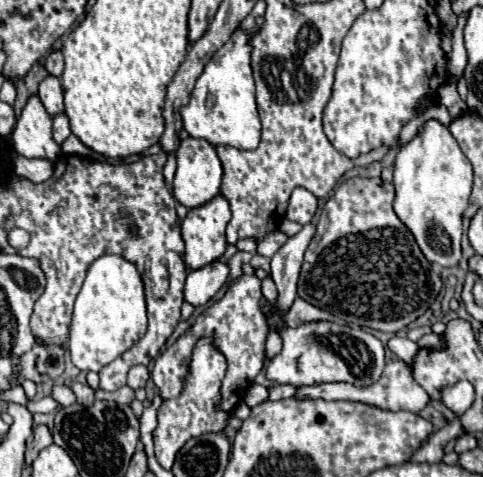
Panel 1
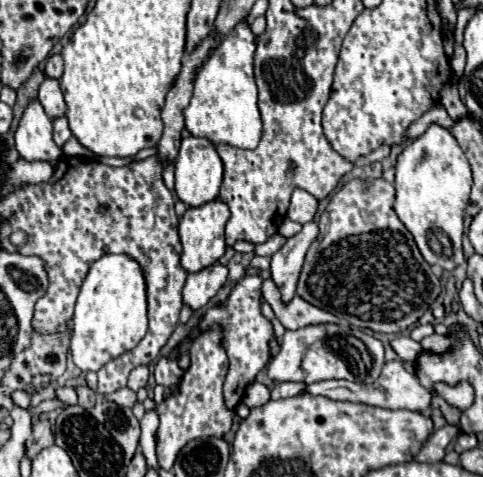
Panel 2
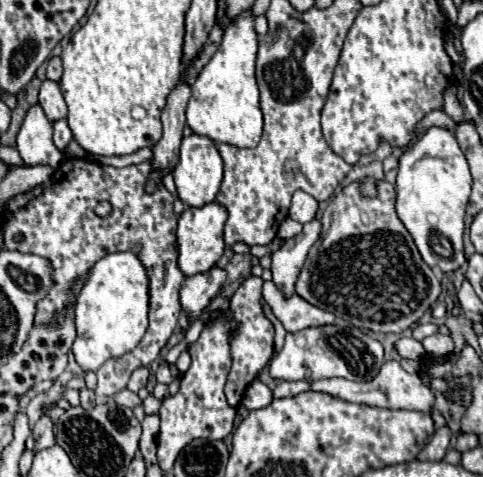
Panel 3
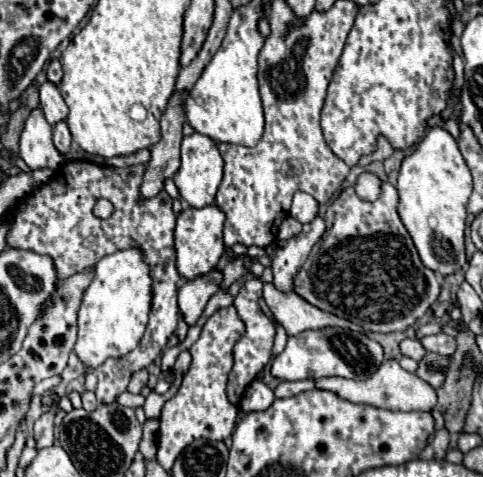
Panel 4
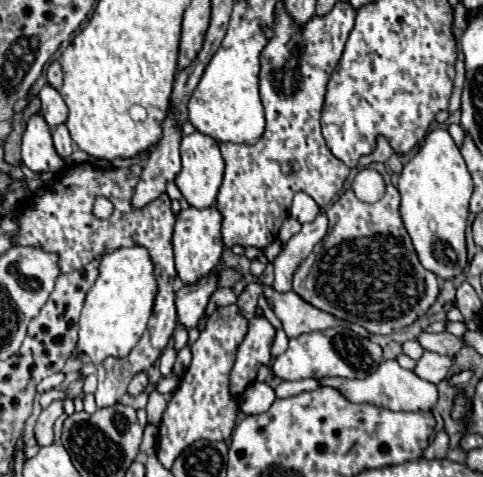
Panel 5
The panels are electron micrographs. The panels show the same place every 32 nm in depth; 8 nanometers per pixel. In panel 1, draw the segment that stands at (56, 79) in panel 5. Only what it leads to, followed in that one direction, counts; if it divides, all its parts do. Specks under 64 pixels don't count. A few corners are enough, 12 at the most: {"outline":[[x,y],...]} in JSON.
{"outline":[[52,52],[44,60],[50,76],[60,78],[64,70],[62,52]]}

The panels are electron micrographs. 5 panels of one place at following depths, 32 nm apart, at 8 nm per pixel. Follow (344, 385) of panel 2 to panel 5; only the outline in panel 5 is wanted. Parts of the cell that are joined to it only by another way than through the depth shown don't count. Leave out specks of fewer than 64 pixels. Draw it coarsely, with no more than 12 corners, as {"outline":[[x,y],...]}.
{"outline":[[384,360],[358,380],[320,378],[352,402],[432,410],[438,386]]}

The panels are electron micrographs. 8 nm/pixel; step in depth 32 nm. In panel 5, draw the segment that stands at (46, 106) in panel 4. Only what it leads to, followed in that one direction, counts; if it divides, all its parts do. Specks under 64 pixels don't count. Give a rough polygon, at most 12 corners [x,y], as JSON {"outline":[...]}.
{"outline":[[44,86],[40,92],[42,116],[50,130],[64,124],[68,108],[62,96]]}

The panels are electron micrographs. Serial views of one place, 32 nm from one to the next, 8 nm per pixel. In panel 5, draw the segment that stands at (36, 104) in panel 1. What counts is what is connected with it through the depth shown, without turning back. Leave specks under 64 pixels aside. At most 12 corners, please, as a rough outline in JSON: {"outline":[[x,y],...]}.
{"outline":[[40,114],[28,120],[22,160],[36,174],[56,174],[64,160],[52,148]]}

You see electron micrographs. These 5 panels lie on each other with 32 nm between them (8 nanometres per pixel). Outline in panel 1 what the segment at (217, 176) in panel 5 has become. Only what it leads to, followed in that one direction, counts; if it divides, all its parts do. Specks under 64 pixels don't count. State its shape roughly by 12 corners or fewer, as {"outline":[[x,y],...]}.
{"outline":[[208,140],[180,142],[172,192],[186,208],[218,196],[222,162]]}

